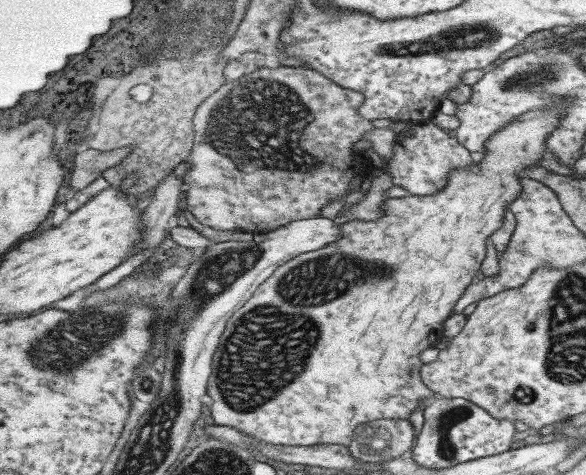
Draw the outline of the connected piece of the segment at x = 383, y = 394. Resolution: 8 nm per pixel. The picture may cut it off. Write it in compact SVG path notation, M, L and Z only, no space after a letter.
M554 104L546 110L530 110L510 122L506 128L490 135L484 143L484 152L477 156L476 166L478 174L470 169L456 169L447 176L443 189L426 196L405 195L400 198L389 198L383 202L382 218L364 222L364 220L344 219L339 222L339 227L344 233L344 238L327 244L320 250L305 252L283 264L259 287L252 298L238 311L228 323L228 330L224 332L224 340L220 342L216 360L213 359L213 373L208 385L208 401L210 403L211 418L216 425L233 426L242 432L247 432L261 441L282 446L312 446L315 444L341 444L350 446L354 430L362 423L368 424L372 420L383 418L408 419L418 400L425 400L425 406L430 400L437 398L431 390L420 382L418 370L422 367L418 360L418 350L434 346L441 336L424 336L424 334L442 334L442 318L450 314L450 310L459 300L464 289L475 280L474 274L480 268L480 263L485 257L485 245L492 232L500 228L502 217L507 206L517 197L521 186L519 177L521 170L534 167L544 156L546 151L547 136L556 129L564 111L564 104Z

